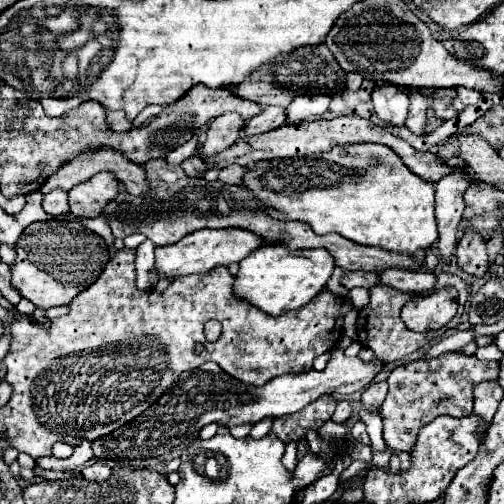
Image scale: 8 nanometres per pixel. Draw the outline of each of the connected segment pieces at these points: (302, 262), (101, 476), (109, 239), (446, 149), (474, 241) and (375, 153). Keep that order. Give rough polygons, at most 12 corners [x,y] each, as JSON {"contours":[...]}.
{"contours":[[[325,248],[253,250],[235,298],[269,316],[305,306],[335,260]],[[93,462],[81,470],[83,478],[99,482],[111,476],[111,468]],[[79,218],[86,228],[101,236],[116,251],[106,218]],[[451,136],[439,146],[439,158],[453,158],[457,152],[457,138]],[[469,230],[457,244],[457,266],[475,278],[489,272],[485,242]],[[383,144],[257,162],[241,186],[315,234],[409,256],[433,184]]]}

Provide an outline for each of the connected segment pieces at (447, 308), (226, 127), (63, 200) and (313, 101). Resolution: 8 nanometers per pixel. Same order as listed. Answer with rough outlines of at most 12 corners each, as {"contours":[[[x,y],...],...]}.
{"contours":[[[453,286],[413,296],[401,310],[409,330],[443,328],[457,314]],[[237,112],[217,116],[199,146],[203,156],[239,140],[247,122]],[[57,188],[43,196],[43,210],[51,216],[69,212],[67,192]],[[295,96],[287,118],[309,120],[327,112],[331,96]]]}

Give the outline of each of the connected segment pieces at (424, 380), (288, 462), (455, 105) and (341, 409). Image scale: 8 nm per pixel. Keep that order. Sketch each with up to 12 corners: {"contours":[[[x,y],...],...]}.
{"contours":[[[443,354],[397,366],[383,438],[409,452],[421,426],[473,412],[499,362]],[[289,442],[285,448],[285,468],[295,472],[297,446]],[[439,90],[431,104],[441,122],[455,118],[465,106],[455,90]],[[339,402],[331,420],[343,424],[351,418],[351,404]]]}

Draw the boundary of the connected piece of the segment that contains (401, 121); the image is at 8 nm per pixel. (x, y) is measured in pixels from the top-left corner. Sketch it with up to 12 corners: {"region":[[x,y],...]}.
{"region":[[377,84],[375,112],[391,126],[405,126],[409,98],[405,88]]}

